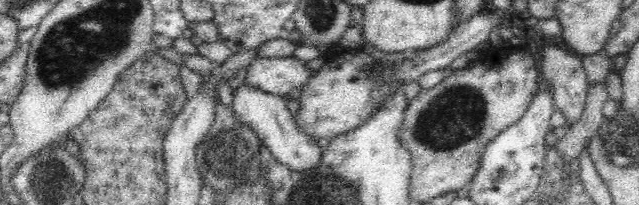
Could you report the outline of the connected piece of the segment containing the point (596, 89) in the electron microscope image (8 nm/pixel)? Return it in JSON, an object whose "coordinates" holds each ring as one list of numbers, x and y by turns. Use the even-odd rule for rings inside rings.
{"coordinates":[[606,81,588,87,586,105,579,122,569,127,564,138,555,144,555,148,564,157,565,164,570,164,571,160,578,158,579,153,587,146,587,142,597,136,599,127,605,122,602,110,607,100,609,95]]}

